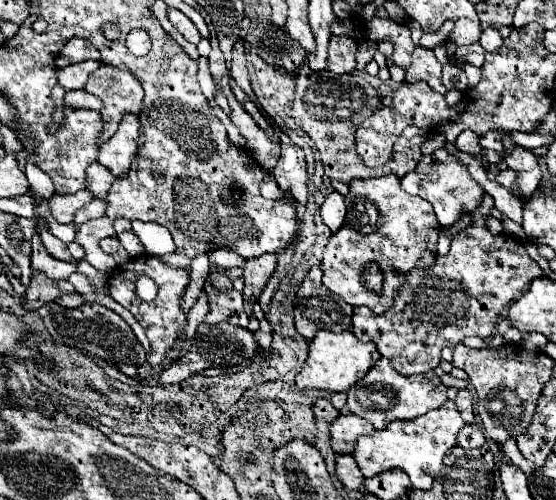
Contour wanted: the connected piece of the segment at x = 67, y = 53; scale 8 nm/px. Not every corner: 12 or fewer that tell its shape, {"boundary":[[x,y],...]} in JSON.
{"boundary":[[70,39],[56,65],[68,67],[86,59],[102,61],[86,39]]}

